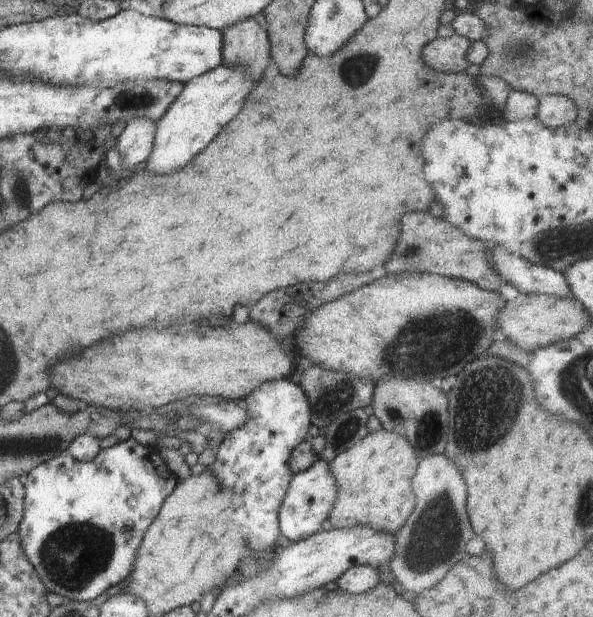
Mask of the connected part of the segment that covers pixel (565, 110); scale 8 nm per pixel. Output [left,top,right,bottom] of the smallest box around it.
[537,95,577,129]

